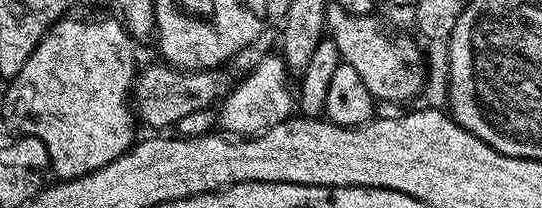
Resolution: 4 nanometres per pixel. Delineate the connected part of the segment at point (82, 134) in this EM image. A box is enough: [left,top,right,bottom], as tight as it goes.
[25,16,136,181]

